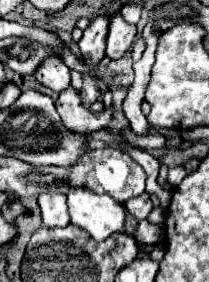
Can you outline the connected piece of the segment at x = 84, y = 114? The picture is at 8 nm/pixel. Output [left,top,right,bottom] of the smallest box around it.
[55,86,113,134]

